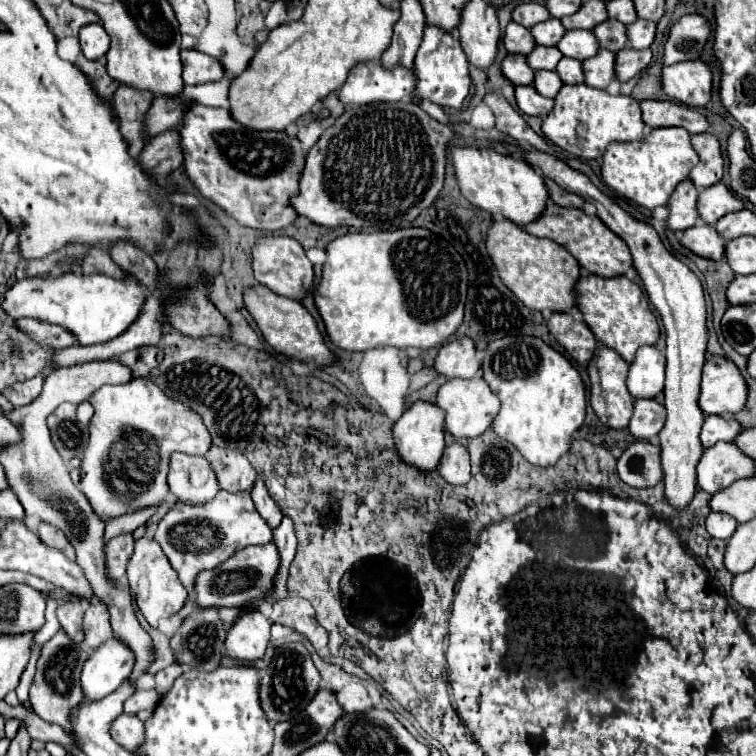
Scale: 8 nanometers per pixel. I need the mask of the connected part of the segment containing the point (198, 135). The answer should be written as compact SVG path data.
M194 102L190 110L184 116L182 128L180 128L180 144L184 152L184 168L198 192L212 200L216 206L220 206L228 216L238 220L238 224L262 230L266 234L284 230L286 226L294 224L300 216L292 208L290 200L300 192L298 182L304 172L306 152L302 150L302 144L298 138L288 136L282 132L272 130L252 130L244 128L240 122L232 118L232 114L224 108L210 108Z

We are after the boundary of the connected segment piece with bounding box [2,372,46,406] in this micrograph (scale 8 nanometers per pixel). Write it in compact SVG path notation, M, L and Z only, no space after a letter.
M40 372L38 376L24 380L24 382L16 382L14 386L8 386L2 390L2 394L14 404L14 406L26 406L30 404L34 398L38 398L40 390L42 390L42 382L44 382L44 372Z

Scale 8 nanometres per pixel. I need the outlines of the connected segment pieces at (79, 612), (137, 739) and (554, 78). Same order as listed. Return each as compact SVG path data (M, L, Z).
M60 600L58 608L56 608L56 616L60 620L62 630L76 642L82 644L84 632L82 632L82 616L84 616L84 608L80 602L74 600Z
M120 714L118 720L112 724L112 738L128 752L136 752L146 740L144 722L140 722L136 716Z
M538 70L534 78L534 86L542 96L554 98L562 88L562 80L554 70Z

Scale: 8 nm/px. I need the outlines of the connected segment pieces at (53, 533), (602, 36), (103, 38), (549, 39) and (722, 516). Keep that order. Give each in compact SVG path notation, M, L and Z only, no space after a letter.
M42 524L40 530L38 530L38 538L44 540L46 546L56 548L56 550L60 550L62 554L66 554L68 560L74 560L74 548L72 548L72 544L68 542L68 538L66 538L58 528L54 528L54 526L50 526L50 524Z
M606 20L604 24L594 28L594 34L600 42L602 48L618 52L628 46L628 34L626 34L626 24L620 24L618 20Z
M86 24L80 28L80 44L84 56L88 60L96 60L108 52L110 36L102 28L102 24Z
M558 18L532 26L532 36L534 36L536 44L542 44L542 46L556 46L564 34L566 34L566 30Z
M710 512L706 518L706 530L712 538L728 540L734 534L736 526L738 526L738 522L732 516L728 516L726 512Z

